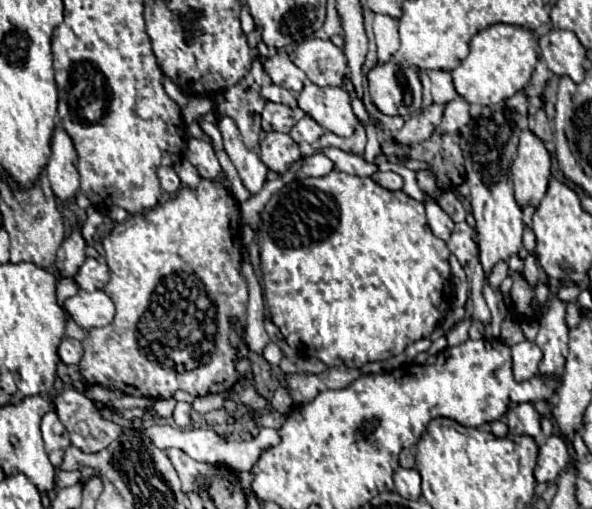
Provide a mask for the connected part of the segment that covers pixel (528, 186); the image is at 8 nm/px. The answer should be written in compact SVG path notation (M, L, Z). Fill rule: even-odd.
M523 130L519 136L517 158L513 160L513 184L515 184L515 200L519 206L531 204L537 206L547 192L551 156L541 138L537 138L531 130Z

